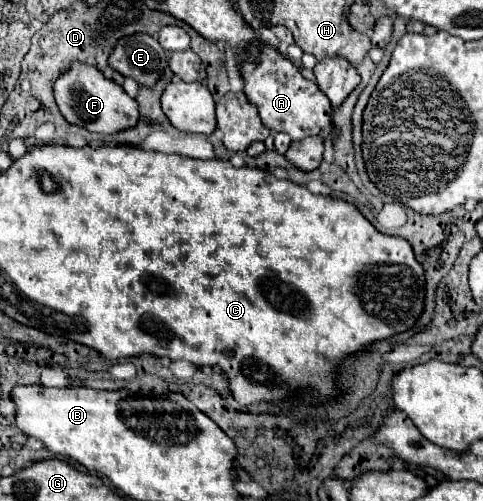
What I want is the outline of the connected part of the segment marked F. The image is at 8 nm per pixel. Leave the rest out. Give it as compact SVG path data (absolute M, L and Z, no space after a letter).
M74 62L68 72L64 72L54 86L54 98L60 106L60 112L64 118L74 124L88 128L88 132L98 134L116 134L128 128L134 128L140 120L138 102L130 98L122 86L118 86L114 80L104 78L100 70L94 66L86 66L82 62Z

